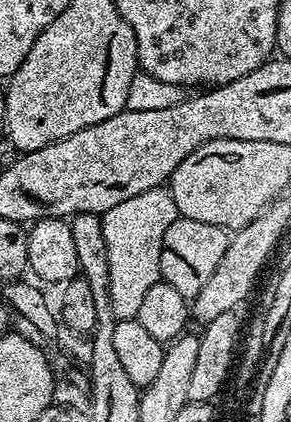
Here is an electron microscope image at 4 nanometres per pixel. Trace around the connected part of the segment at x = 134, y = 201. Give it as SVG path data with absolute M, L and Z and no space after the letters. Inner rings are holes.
M160 188L141 192L141 196L132 196L129 200L124 200L122 204L117 204L117 208L113 208L109 212L109 217L103 222L104 240L108 250L108 266L111 273L112 306L115 316L119 320L138 319L141 303L145 301L149 288L153 288L153 284L161 281L161 248L165 240L165 232L169 232L169 224L173 224L178 217L180 217L180 212L177 204L173 204L170 189Z

